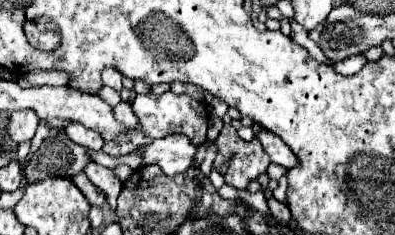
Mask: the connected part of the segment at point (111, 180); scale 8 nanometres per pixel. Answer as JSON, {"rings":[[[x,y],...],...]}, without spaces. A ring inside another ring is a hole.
{"rings":[[[90,162],[90,164],[86,166],[84,174],[90,178],[90,182],[92,182],[94,186],[98,186],[98,188],[104,192],[104,196],[108,196],[110,210],[116,210],[116,198],[118,198],[118,194],[120,194],[120,190],[122,190],[120,178],[118,178],[112,170],[108,170],[108,168],[104,168],[104,166],[96,164],[96,162]]]}

